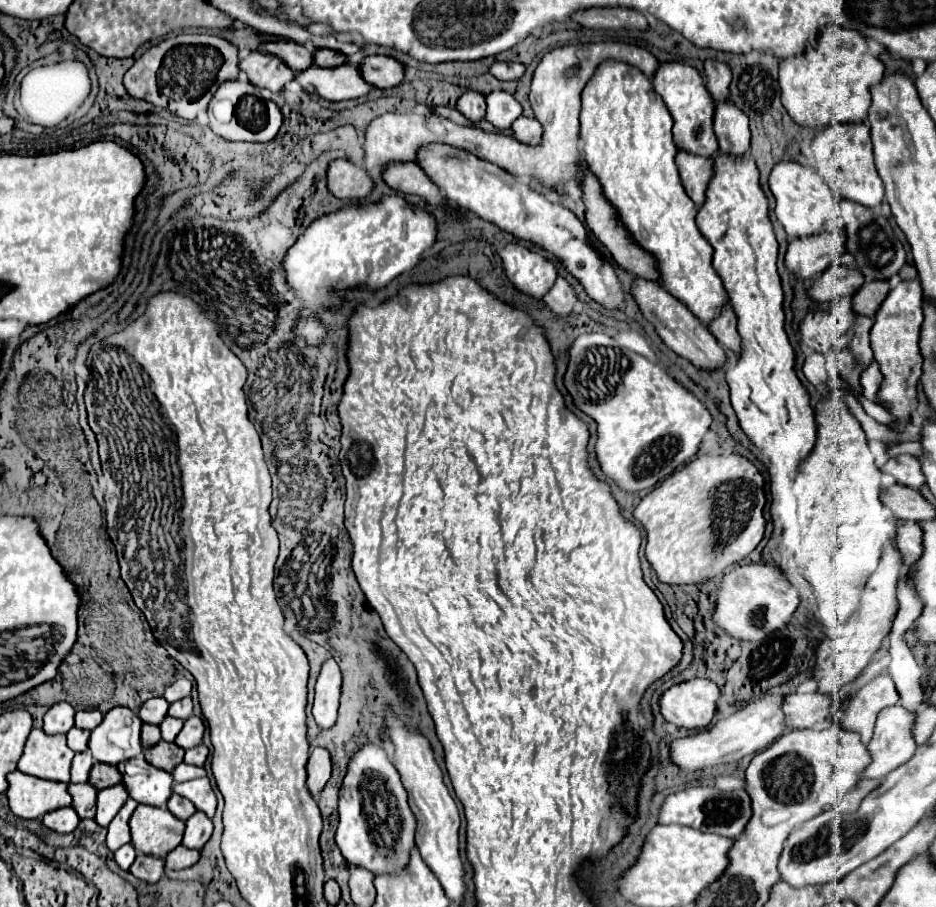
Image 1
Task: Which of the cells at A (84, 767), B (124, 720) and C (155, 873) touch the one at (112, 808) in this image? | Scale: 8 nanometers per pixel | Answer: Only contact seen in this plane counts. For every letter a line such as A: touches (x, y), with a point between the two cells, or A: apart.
A: apart
B: apart
C: apart

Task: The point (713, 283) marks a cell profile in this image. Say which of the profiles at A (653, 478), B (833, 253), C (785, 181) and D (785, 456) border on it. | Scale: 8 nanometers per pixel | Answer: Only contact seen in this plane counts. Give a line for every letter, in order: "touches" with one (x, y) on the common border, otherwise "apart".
A: apart
B: apart
C: apart
D: touches (712, 254)

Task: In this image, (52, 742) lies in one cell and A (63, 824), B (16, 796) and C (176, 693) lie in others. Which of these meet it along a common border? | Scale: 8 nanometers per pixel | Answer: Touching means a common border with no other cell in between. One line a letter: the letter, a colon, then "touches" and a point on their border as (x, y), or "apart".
A: apart
B: touches (41, 778)
C: apart

